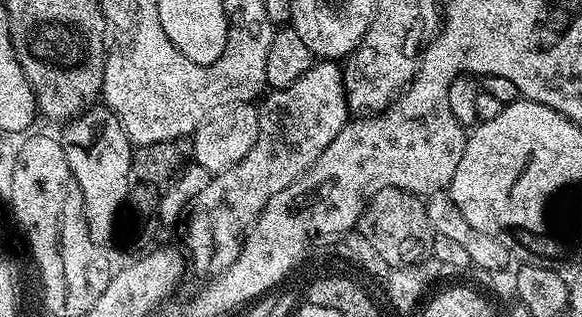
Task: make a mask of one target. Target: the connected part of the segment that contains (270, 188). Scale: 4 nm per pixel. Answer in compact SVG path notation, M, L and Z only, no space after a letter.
M334 60L312 63L310 70L301 74L297 82L268 91L258 109L259 133L253 150L249 150L237 166L214 173L205 190L191 199L185 212L187 233L182 247L190 271L192 268L202 278L221 274L237 262L237 254L243 249L243 237L255 225L255 219L265 210L269 198L281 194L285 186L305 174L305 170L321 158L321 150L325 150L347 125L349 113L342 67Z

